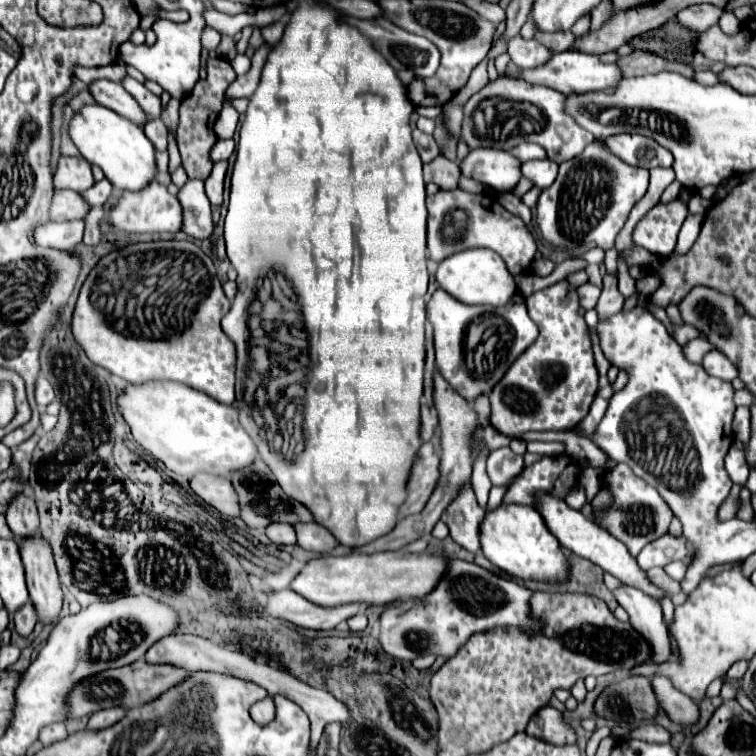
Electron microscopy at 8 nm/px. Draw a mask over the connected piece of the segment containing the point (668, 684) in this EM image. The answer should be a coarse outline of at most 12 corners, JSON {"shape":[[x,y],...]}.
{"shape":[[652,677],[652,689],[672,723],[700,719],[698,703],[668,677]]}

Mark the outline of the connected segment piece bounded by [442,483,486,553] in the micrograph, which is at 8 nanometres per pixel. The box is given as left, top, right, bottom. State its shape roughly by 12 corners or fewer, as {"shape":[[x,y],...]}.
{"shape":[[472,483],[444,511],[450,537],[464,549],[480,551],[480,521]]}

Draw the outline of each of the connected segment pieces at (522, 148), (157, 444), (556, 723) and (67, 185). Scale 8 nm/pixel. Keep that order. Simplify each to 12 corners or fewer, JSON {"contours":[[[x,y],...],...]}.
{"contours":[[[522,143],[512,149],[522,163],[546,159],[544,147]],[[176,381],[116,399],[170,471],[230,475],[256,459],[238,411]],[[550,705],[528,723],[526,733],[552,745],[576,743],[562,713]],[[60,155],[56,189],[86,191],[92,167],[82,157]]]}

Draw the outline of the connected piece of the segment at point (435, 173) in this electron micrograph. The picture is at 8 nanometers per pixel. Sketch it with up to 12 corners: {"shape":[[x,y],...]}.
{"shape":[[442,155],[424,163],[426,183],[456,189],[460,167]]}

